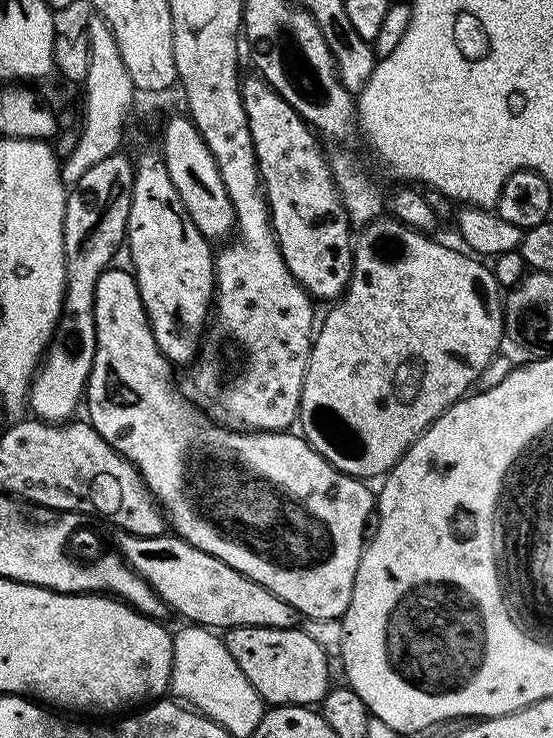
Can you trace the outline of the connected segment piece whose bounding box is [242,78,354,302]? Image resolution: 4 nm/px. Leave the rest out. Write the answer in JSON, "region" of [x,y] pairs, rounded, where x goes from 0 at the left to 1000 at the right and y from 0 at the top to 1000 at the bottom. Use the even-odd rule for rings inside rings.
{"region":[[[461,107],[439,110],[438,129],[441,148],[448,156],[456,196],[463,205],[463,226],[470,230],[474,253],[481,262],[492,299],[492,313],[499,317],[499,329],[533,383],[552,390],[559,401],[573,408],[606,408],[627,396],[637,375],[640,320],[638,316],[629,316],[629,309],[633,310],[629,286],[622,283],[622,270],[608,252],[600,224],[595,213],[586,213],[586,201],[579,196],[580,186],[566,178],[561,168],[555,168],[559,164],[541,157],[532,144],[517,140],[476,107]]]}

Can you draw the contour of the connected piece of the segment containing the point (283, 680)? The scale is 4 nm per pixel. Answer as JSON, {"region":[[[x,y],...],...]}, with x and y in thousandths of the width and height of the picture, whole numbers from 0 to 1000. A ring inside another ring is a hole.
{"region":[[[542,848],[524,851],[414,851],[401,866],[423,897],[452,919],[459,935],[486,955],[541,954],[571,957],[597,931],[593,889],[586,878]]]}

